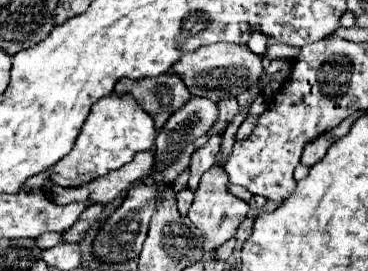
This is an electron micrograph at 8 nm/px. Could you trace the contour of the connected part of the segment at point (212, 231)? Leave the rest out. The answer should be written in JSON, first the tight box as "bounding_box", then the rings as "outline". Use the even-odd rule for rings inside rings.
{"bounding_box":[188,165,250,253],"outline":[[[216,165],[214,175],[208,175],[208,171],[206,171],[202,175],[202,179],[200,179],[198,189],[194,191],[194,203],[192,203],[190,211],[188,211],[188,219],[202,231],[202,237],[204,237],[202,249],[206,253],[210,253],[212,249],[220,247],[228,239],[232,239],[236,235],[240,223],[246,219],[246,213],[250,209],[246,201],[236,199],[234,195],[228,193],[226,183],[228,183],[228,177],[226,177],[226,173],[224,173],[224,169],[220,165]]]}

